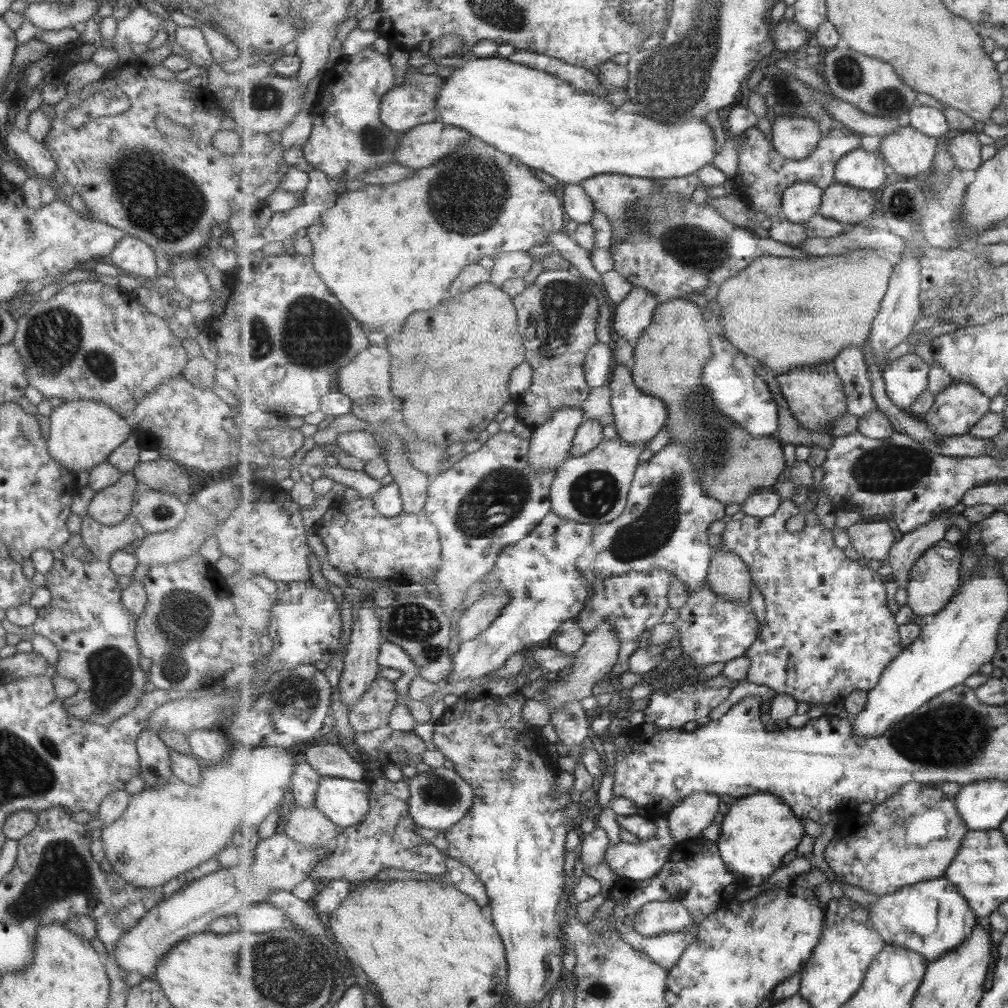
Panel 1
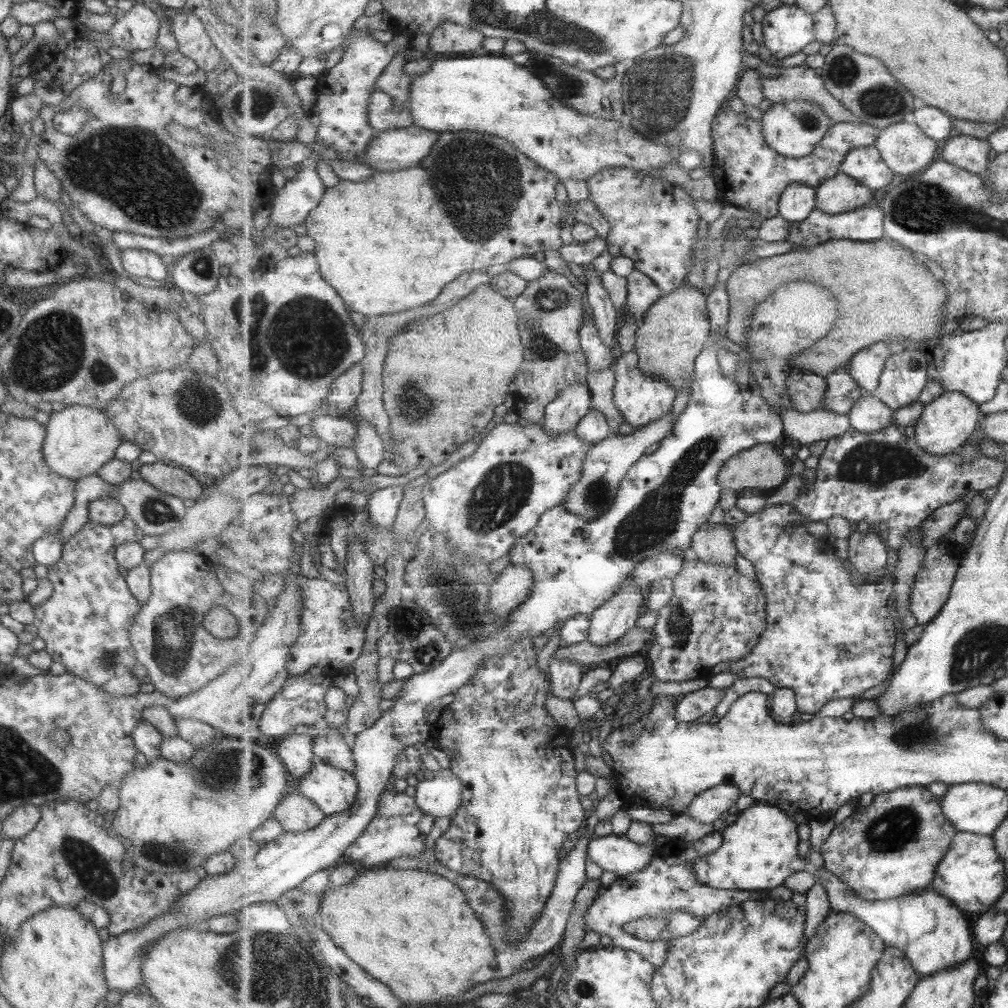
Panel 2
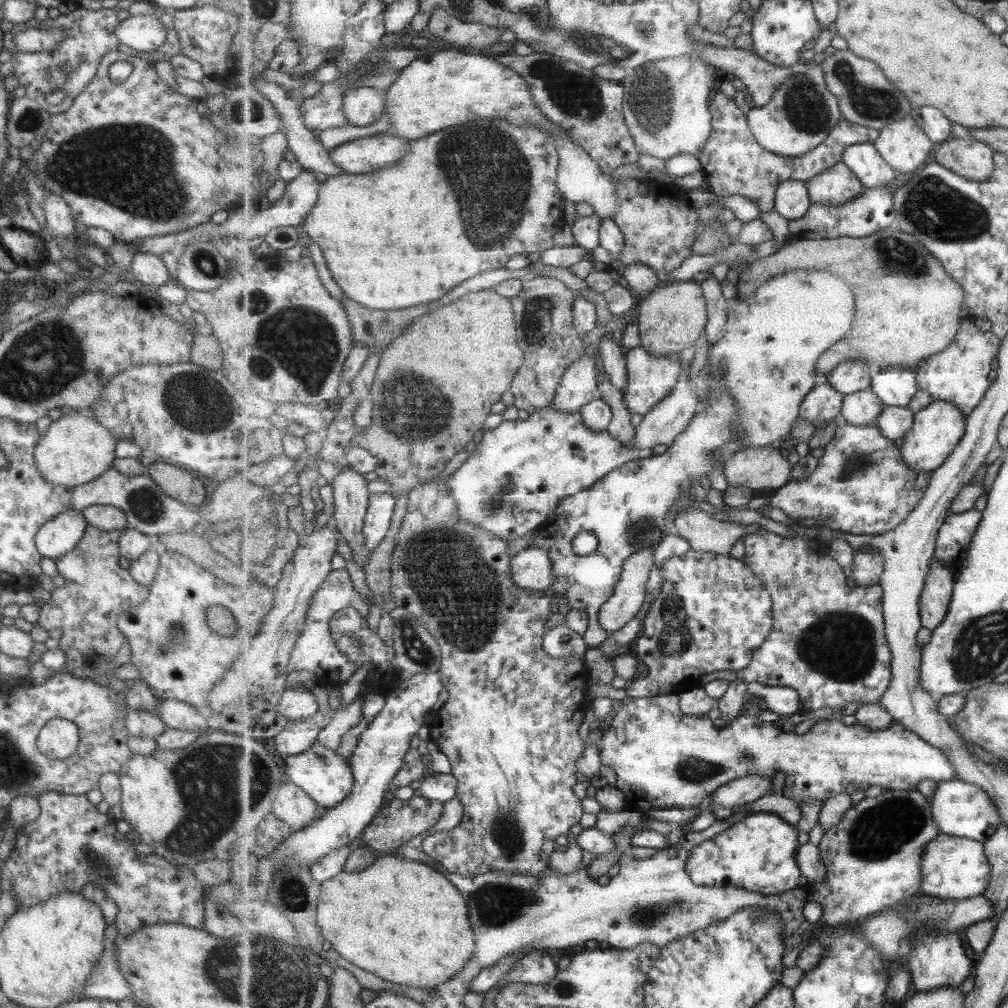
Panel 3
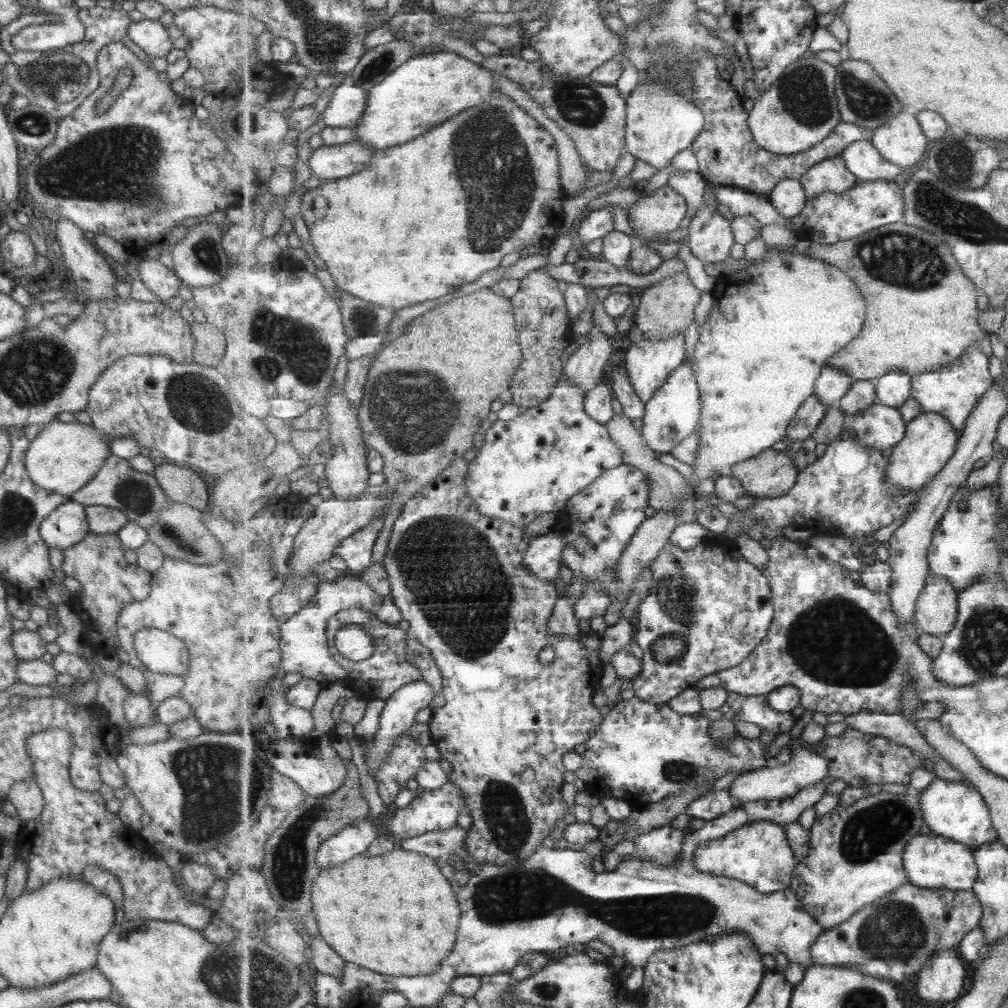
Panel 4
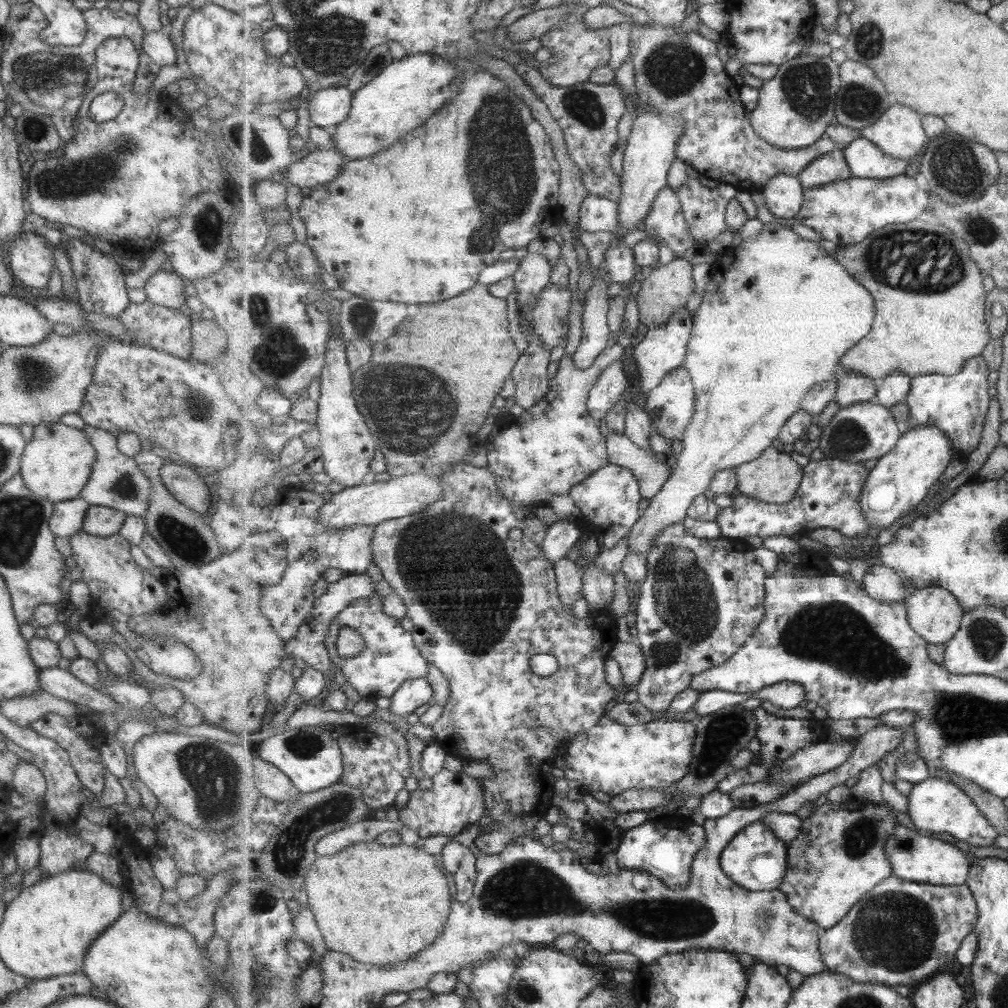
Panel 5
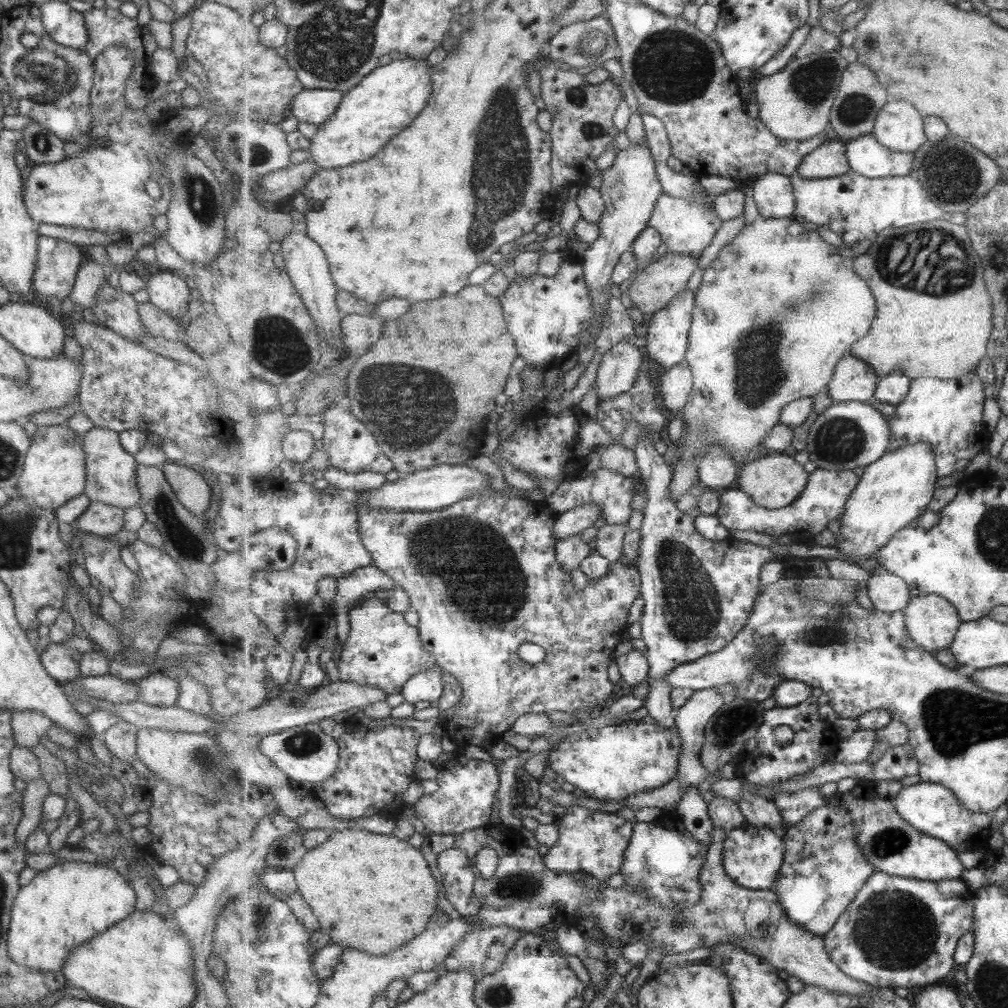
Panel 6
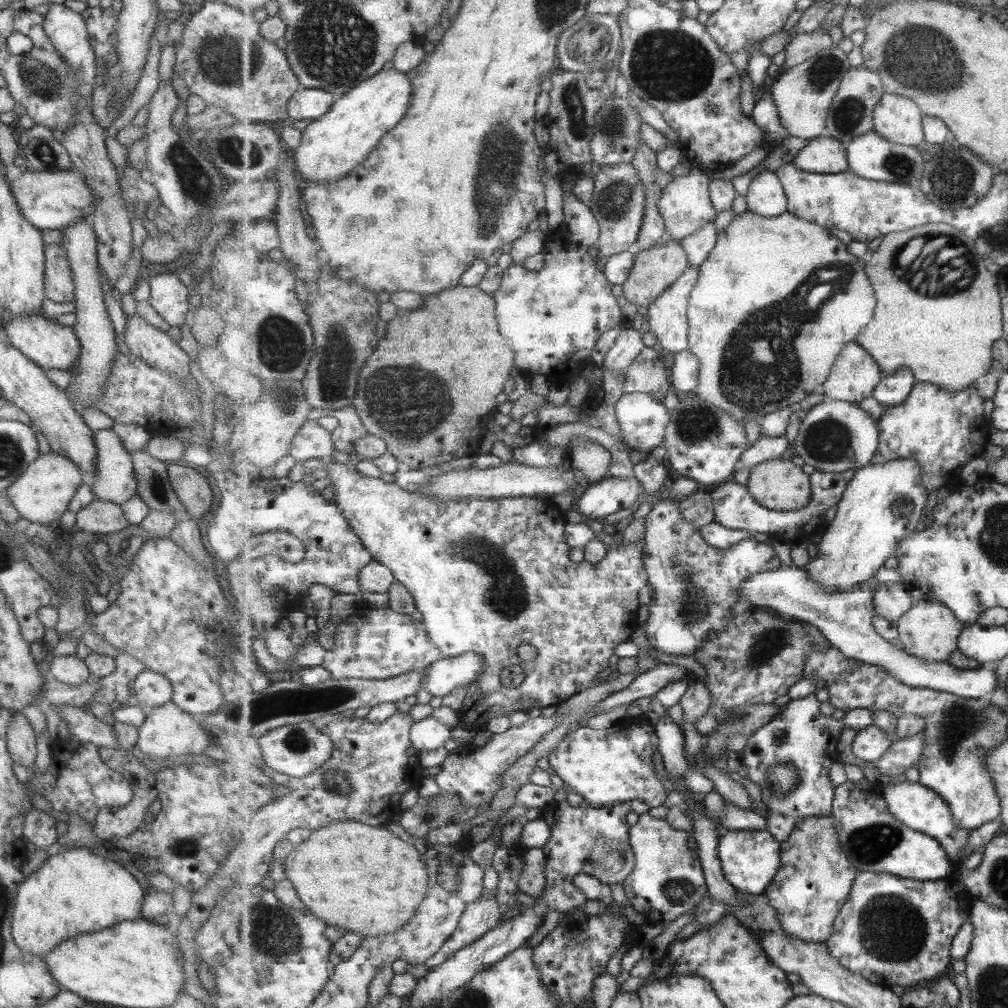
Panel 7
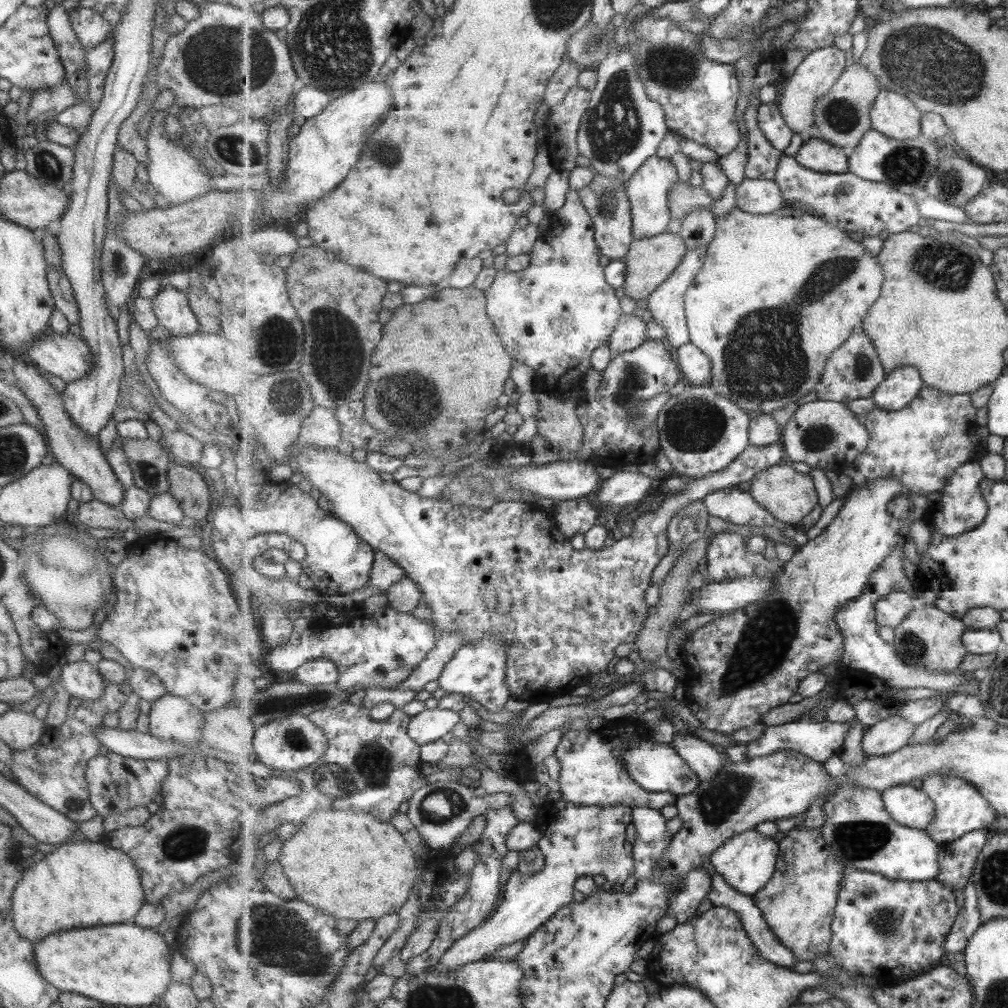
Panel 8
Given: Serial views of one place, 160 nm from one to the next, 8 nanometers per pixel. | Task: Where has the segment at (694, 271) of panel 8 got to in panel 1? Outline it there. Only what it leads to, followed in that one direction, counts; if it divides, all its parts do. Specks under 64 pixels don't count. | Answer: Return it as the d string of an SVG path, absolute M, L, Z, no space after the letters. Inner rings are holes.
M624 364L618 365L612 374L610 382L612 391L612 404L614 409L614 426L618 437L623 442L633 447L641 447L641 444L649 444L664 430L669 420L669 408L657 397L647 395L641 391L634 382L632 371Z

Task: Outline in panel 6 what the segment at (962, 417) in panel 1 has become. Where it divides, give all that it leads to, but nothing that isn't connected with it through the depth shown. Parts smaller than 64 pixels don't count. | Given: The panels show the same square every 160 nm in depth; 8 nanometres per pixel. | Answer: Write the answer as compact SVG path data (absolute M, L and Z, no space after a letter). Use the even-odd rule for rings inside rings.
M925 441L903 446L903 448L895 450L895 452L888 452L880 461L873 462L873 464L865 468L865 472L861 476L861 482L847 503L845 517L843 517L839 536L837 536L838 545L835 548L845 555L845 559L842 560L856 564L857 558L875 558L875 554L880 552L893 537L896 537L897 533L912 525L919 516L925 514L933 494L935 495L936 490L939 488L937 486L939 478L941 476L938 473L933 446Z

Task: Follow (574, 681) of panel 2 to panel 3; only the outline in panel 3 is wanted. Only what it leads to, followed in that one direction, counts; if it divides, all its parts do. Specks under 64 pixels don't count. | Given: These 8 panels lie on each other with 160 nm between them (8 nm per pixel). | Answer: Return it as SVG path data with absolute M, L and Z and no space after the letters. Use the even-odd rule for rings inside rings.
M559 624L544 633L544 650L553 658L585 657L588 649L584 635L571 630L566 624Z

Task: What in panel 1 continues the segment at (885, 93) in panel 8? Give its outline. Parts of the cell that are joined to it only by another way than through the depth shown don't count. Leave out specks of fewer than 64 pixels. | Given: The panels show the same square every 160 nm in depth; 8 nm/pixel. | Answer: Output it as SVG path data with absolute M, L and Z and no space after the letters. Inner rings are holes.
M900 126L893 134L882 139L879 148L887 164L891 166L892 173L899 178L899 174L921 177L930 174L936 162L938 146L937 138L923 134L913 126Z

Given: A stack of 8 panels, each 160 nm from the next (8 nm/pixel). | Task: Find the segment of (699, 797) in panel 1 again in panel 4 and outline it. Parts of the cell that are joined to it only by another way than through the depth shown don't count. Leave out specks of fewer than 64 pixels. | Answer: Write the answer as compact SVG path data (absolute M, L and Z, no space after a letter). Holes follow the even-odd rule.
M798 731L792 734L788 745L792 750L788 763L779 765L772 764L756 771L740 773L738 777L730 783L728 791L731 793L731 796L742 800L743 803L787 800L788 798L795 798L809 785L819 783L827 778L829 772L828 759L823 758L820 754L815 754L809 748L805 749L801 745Z

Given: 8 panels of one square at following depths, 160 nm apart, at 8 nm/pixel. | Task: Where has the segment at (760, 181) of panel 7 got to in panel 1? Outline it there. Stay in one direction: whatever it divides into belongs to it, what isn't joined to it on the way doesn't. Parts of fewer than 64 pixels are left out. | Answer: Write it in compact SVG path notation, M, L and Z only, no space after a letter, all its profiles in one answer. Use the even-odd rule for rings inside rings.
M799 182L785 193L782 202L783 217L795 224L807 224L820 213L824 190L809 182Z

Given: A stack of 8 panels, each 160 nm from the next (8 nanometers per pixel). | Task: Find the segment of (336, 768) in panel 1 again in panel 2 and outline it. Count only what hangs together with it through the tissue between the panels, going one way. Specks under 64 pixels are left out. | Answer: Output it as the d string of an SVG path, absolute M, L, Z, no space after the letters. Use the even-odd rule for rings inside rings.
M344 729L331 730L328 734L314 739L314 756L324 758L333 766L339 766L351 774L356 772L356 762L352 746L346 741Z

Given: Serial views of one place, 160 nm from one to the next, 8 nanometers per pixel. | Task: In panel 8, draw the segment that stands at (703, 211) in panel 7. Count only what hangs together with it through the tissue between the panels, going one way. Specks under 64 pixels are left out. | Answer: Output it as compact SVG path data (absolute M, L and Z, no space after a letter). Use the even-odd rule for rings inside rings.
M681 183L673 190L671 201L672 220L683 221L694 210L711 209L715 198L702 186Z

